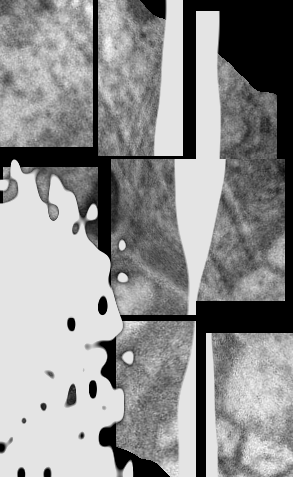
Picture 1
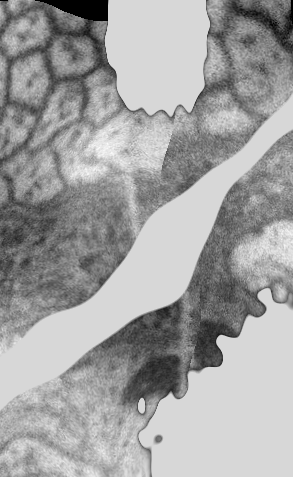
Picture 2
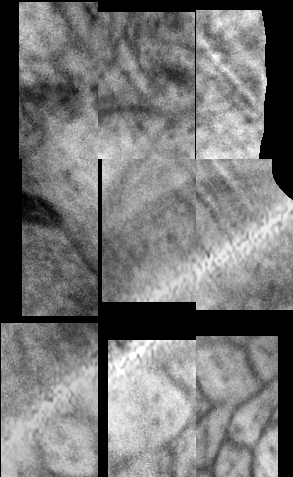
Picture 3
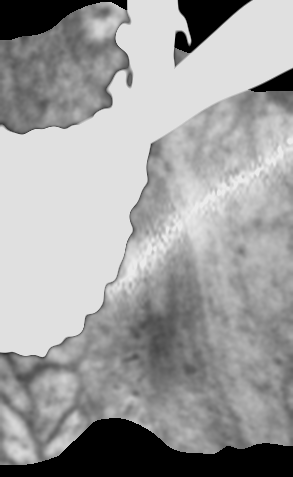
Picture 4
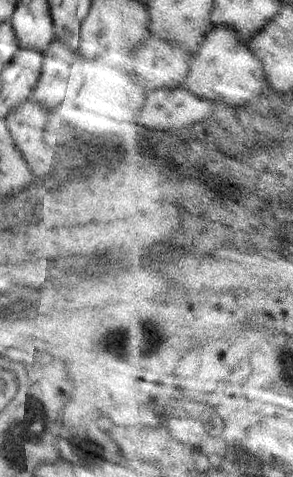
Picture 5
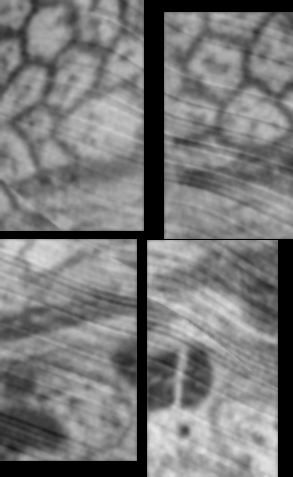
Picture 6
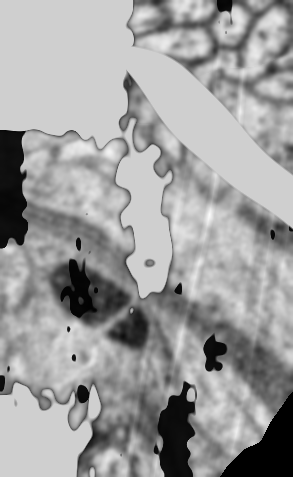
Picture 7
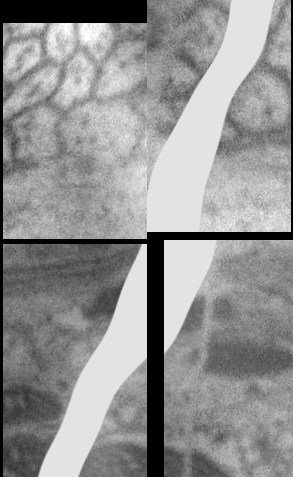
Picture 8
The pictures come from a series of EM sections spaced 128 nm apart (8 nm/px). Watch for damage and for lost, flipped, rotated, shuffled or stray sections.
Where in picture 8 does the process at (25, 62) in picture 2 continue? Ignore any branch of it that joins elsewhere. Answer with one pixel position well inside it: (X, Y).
(24, 56)

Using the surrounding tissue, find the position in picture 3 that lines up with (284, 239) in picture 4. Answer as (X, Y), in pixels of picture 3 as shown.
(95, 134)

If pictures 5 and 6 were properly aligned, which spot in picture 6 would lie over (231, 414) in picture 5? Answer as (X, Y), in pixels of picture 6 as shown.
(254, 468)

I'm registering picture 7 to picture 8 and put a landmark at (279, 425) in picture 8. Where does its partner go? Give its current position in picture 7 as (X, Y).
(110, 436)

